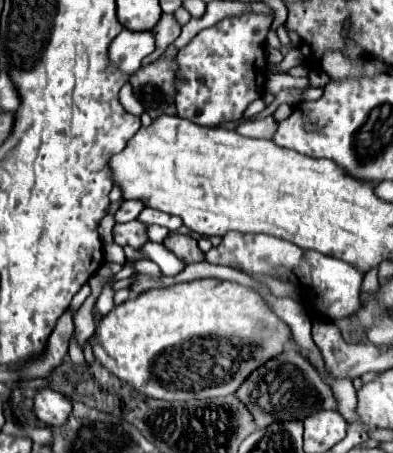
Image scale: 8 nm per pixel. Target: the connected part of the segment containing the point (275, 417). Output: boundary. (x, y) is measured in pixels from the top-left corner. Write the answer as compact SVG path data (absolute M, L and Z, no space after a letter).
M295 348L295 352L281 352L255 368L239 386L235 396L247 406L257 428L267 428L273 422L305 420L321 410L337 410L337 398L331 386L321 378L319 370Z

